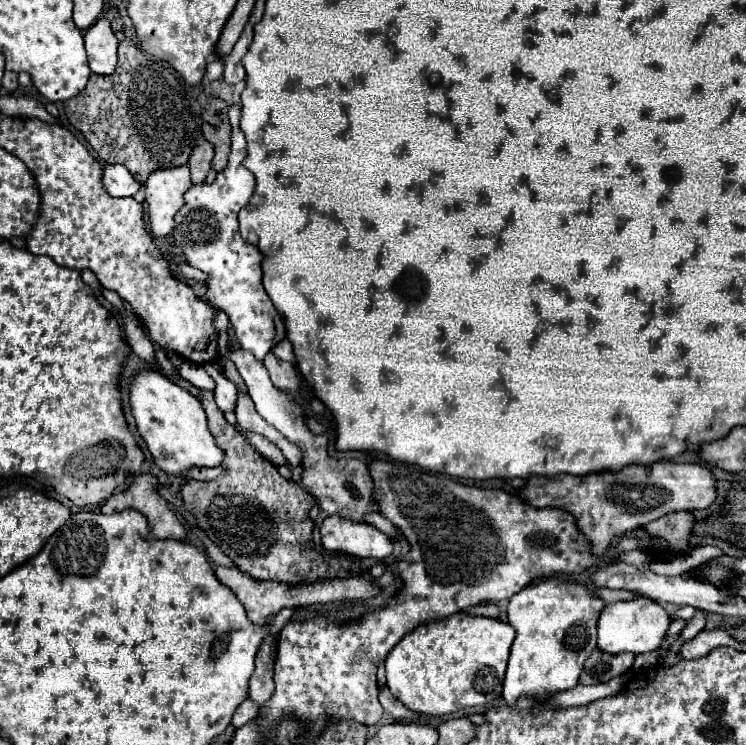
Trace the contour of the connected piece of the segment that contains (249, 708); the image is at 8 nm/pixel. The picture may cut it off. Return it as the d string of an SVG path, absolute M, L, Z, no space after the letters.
M246 698L246 700L238 706L238 710L236 710L234 720L232 720L232 726L234 726L234 728L244 726L246 722L250 722L250 720L258 714L258 710L260 710L260 706L258 706L252 698Z

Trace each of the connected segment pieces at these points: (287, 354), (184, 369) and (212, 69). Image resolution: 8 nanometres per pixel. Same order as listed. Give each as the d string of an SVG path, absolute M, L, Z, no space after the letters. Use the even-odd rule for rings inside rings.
M282 340L274 350L272 350L278 358L282 360L288 360L288 362L294 362L294 354L292 354L292 344L288 340Z
M184 362L180 368L178 368L178 374L188 380L190 384L198 386L198 388L206 388L206 390L214 390L214 380L212 376L206 374L206 370L196 364L196 362Z
M214 58L214 62L208 64L208 68L206 68L206 76L208 76L210 80L220 80L220 76L222 76L222 68L224 68L224 60L226 60L226 58Z

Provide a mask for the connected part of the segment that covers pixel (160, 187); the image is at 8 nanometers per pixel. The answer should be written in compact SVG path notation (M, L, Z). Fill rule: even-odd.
M188 166L172 170L156 170L148 176L144 184L148 220L152 238L170 234L174 228L174 214L184 202L184 192L192 186Z

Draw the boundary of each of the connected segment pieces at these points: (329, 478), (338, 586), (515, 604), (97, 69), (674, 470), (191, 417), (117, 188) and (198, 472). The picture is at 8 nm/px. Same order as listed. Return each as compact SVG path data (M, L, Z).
M238 348L236 352L232 352L232 362L236 364L242 380L246 382L248 394L256 404L256 412L268 424L272 424L286 440L294 442L300 448L300 452L302 452L300 484L318 500L318 506L322 508L322 512L326 512L330 516L336 514L336 516L356 520L356 522L364 522L366 514L378 512L378 506L374 502L374 480L370 476L368 466L356 458L334 460L326 450L328 436L326 434L312 434L308 430L308 426L302 420L304 410L294 402L294 398L290 394L284 394L274 388L266 368L262 366L262 362L256 362L250 352L244 352Z
M218 566L216 576L222 584L226 584L244 604L248 618L254 624L266 624L268 616L274 616L282 608L296 608L296 606L308 606L308 604L326 604L326 602L338 602L338 600L358 600L358 598L370 598L378 594L378 586L366 582L360 576L352 578L326 578L316 582L300 582L300 584L280 584L280 582L268 582L268 580L256 580L246 572L240 572L238 568Z
M562 576L522 588L516 596L510 598L508 622L516 628L516 638L510 650L510 662L508 662L504 692L502 692L508 706L514 706L520 700L520 696L540 700L578 686L584 662L590 658L592 650L596 648L596 620L600 616L602 606L604 602L594 598L584 586L568 582Z
M98 18L86 32L84 32L84 46L88 52L88 64L94 74L108 76L116 68L116 50L120 40L110 28L106 18Z
M676 462L626 466L620 472L594 472L586 476L532 476L522 490L522 498L536 508L556 506L574 514L578 528L588 536L588 540L592 540L592 552L604 552L622 534L642 528L664 514L708 508L716 496L716 478L710 468Z
M150 368L138 370L130 384L130 408L136 428L160 470L184 475L192 466L218 466L222 462L224 454L214 444L214 436L206 426L202 404L164 374Z
M106 164L102 168L102 184L110 196L134 196L140 182L122 164Z
M194 467L189 471L189 475L191 478L194 478L198 481L208 481L214 480L222 474L223 467L215 467L215 468L198 468Z

